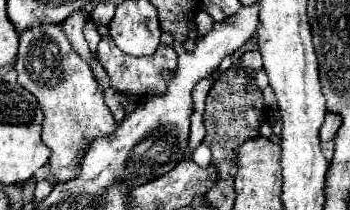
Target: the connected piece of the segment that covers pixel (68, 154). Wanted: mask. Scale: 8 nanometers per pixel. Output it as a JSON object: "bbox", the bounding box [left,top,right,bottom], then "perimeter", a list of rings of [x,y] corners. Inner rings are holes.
{"bbox":[16,27,118,181],"perimeter":[[[36,27],[28,33],[30,35],[20,35],[20,49],[16,59],[18,83],[26,87],[42,105],[42,139],[52,149],[52,175],[58,181],[70,181],[80,173],[82,155],[90,143],[102,135],[112,135],[118,123],[106,107],[102,89],[98,87],[88,63],[72,51],[72,45],[68,43],[62,27]]]}

